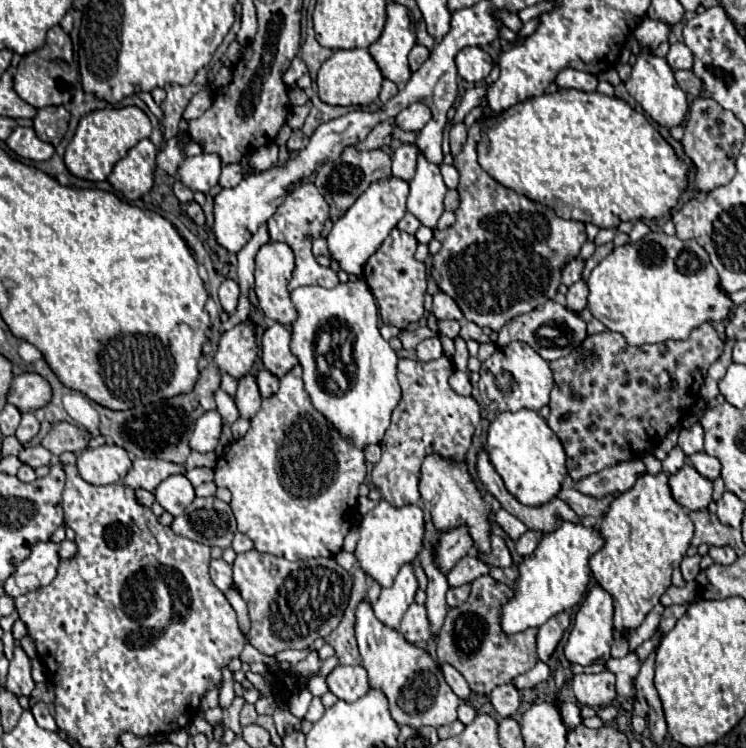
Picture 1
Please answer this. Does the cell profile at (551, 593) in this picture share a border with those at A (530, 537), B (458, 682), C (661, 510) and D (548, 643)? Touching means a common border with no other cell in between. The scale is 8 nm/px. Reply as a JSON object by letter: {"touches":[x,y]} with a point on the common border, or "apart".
{"A":{"touches":[536,547]},"B":"apart","C":{"touches":[596,550]},"D":{"touches":[552,617]}}

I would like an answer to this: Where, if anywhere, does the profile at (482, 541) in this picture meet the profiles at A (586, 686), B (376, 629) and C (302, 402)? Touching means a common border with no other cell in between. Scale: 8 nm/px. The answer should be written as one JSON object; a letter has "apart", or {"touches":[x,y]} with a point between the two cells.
{"A":"apart","B":"apart","C":"apart"}

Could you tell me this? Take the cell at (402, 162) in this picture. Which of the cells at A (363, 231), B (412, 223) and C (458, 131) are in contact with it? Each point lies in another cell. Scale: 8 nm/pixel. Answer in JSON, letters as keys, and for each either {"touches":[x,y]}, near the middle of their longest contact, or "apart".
{"A":{"touches":[400,177]},"B":"apart","C":"apart"}

